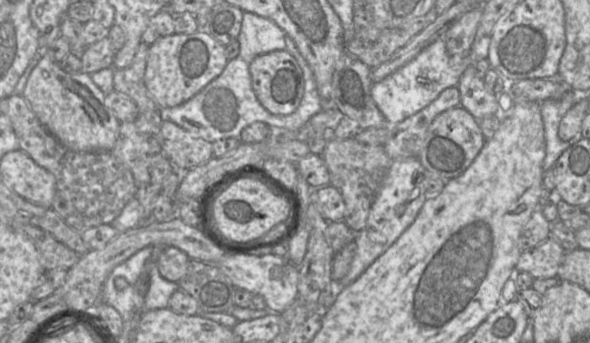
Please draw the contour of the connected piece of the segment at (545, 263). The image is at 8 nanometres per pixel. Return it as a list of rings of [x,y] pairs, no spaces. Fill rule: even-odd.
[[[552,237],[521,253],[516,272],[527,272],[534,279],[557,277],[566,251]]]

